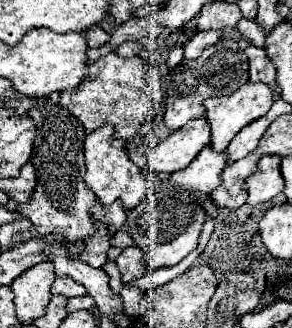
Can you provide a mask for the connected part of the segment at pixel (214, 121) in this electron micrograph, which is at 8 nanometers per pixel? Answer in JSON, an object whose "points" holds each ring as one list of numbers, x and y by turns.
{"points":[[245,83,243,87,239,87,239,91,235,91,229,97,211,97,205,101,205,109,207,109,207,121,211,125,211,147,215,151,225,151,227,145,231,143,231,139,249,123,257,121,259,117,263,117,269,107,273,105,273,89,265,83]]}

